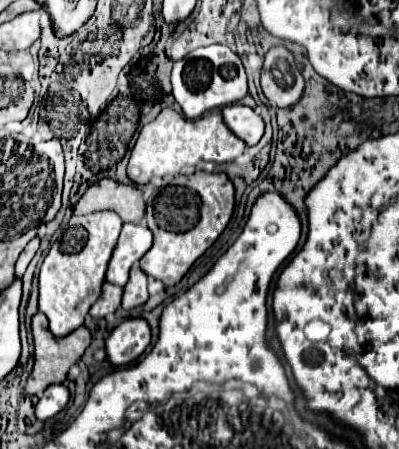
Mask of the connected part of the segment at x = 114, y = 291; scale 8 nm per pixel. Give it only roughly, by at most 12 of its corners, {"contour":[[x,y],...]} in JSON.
{"contour":[[105,282],[91,306],[93,318],[105,318],[121,304],[123,288]]}

